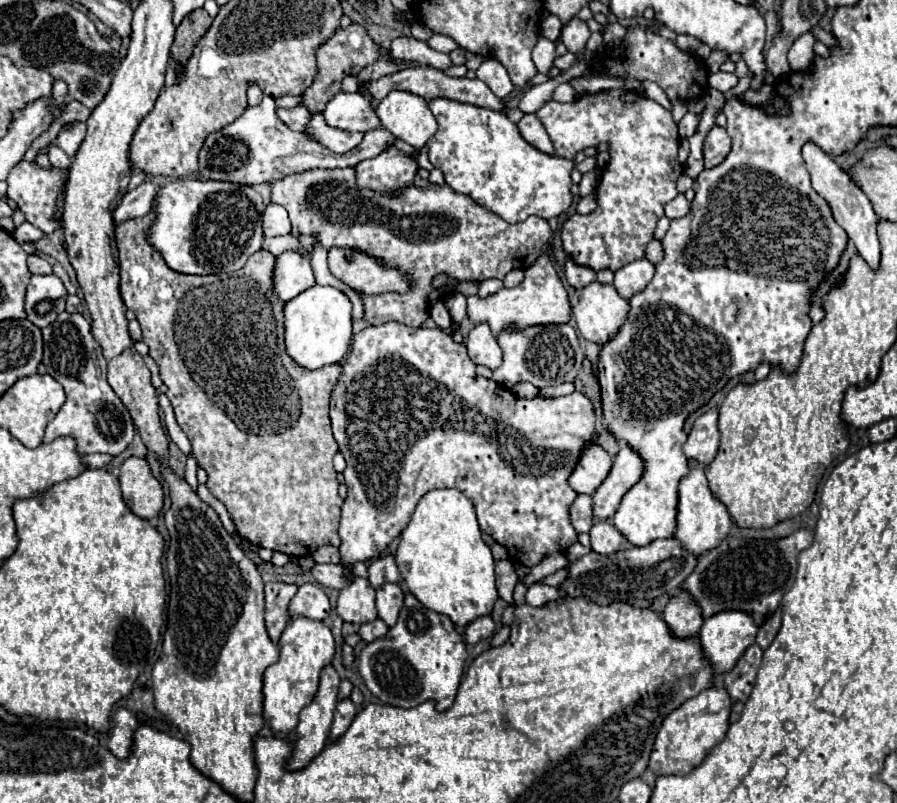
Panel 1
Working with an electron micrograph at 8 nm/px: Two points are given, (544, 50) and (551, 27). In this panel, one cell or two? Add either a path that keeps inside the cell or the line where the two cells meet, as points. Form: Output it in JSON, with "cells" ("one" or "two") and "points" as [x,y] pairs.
{"cells":"two","points":[[540,32],[544,36],[546,36],[546,38],[552,40],[552,42],[556,42]]}

